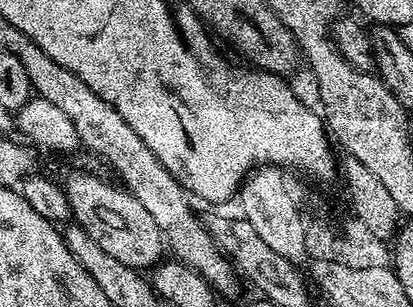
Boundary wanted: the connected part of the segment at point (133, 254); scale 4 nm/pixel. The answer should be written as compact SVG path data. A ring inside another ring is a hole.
M88 172L70 173L62 187L70 202L72 220L115 261L137 270L151 270L165 259L166 241L162 230L158 230L158 222L154 222L146 206L142 206L142 202L138 202L127 188L116 182L111 184L100 176L91 176Z

